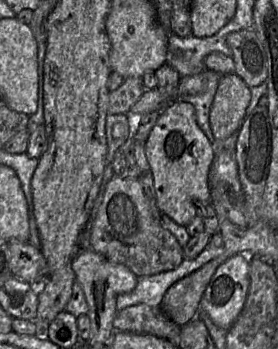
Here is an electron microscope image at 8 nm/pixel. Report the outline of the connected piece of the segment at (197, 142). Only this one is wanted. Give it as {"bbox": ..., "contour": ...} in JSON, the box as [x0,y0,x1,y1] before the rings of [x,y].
{"bbox":[145,101,215,227],"contour":[[[177,101],[165,107],[146,140],[145,153],[153,174],[160,212],[186,227],[197,216],[196,203],[202,206],[211,205],[208,175],[215,157],[210,141],[197,124],[195,108],[191,103]]]}

